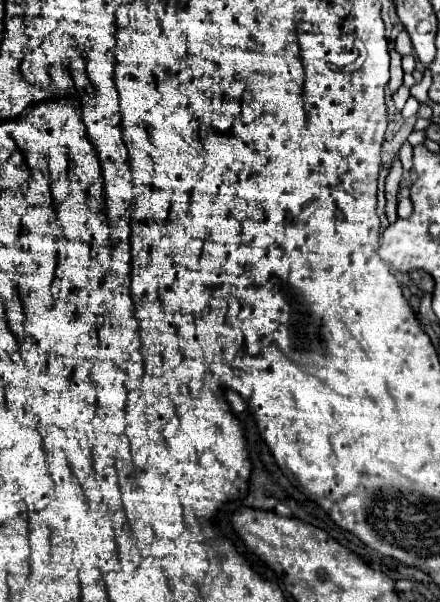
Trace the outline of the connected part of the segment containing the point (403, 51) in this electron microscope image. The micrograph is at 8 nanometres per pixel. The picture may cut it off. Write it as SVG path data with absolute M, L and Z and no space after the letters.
M400 31L396 41L394 41L394 49L400 53L400 55L410 55L412 53L412 43L410 43L410 37L406 31Z

